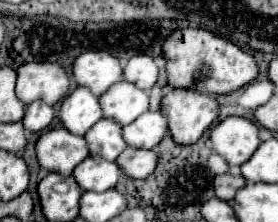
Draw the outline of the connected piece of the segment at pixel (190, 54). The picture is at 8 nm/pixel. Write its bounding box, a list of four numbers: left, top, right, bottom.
[164,29,258,93]

